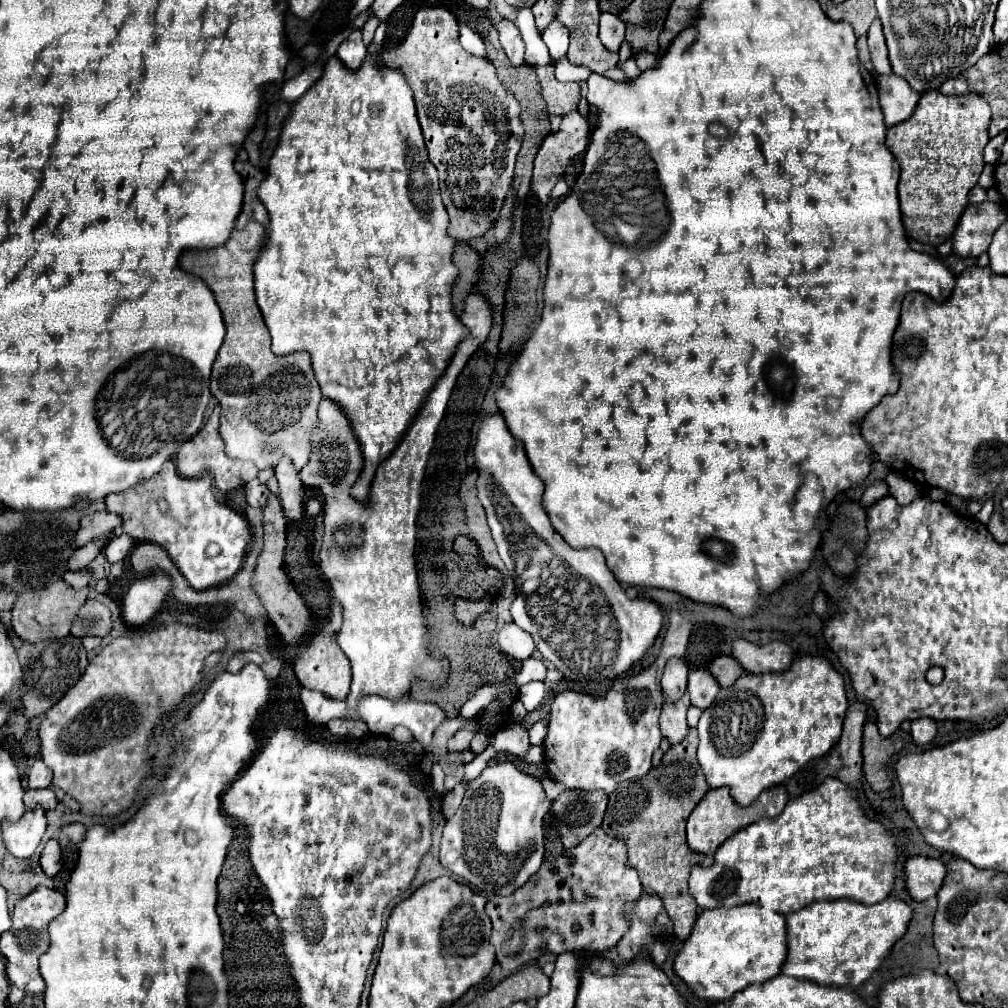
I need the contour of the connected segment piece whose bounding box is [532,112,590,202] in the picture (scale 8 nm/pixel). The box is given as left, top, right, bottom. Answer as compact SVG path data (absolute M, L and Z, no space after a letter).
M570 112L562 118L562 126L558 132L552 132L548 134L544 140L542 140L542 146L534 158L534 176L532 176L532 190L534 194L540 198L540 202L548 202L550 200L550 190L554 188L558 176L564 174L570 158L582 154L586 150L586 144L588 144L588 138L590 138L590 126L588 122L578 114L578 112Z

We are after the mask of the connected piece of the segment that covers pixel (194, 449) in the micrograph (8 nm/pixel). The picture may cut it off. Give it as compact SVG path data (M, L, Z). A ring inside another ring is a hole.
M220 406L214 408L210 420L202 426L202 430L180 446L178 456L176 456L176 466L178 466L178 472L184 478L194 478L194 476L200 476L204 472L210 474L214 478L216 488L220 488L222 492L230 492L230 490L234 490L238 486L246 486L258 474L258 468L252 462L234 460L234 458L226 456L224 442L220 438Z

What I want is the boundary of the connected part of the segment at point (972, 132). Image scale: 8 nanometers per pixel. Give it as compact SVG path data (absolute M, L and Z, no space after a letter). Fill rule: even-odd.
M934 90L920 96L908 120L888 128L886 146L900 164L902 224L916 242L938 246L952 236L958 216L968 206L968 192L984 168L982 148L988 142L988 124L990 106L980 94L944 96Z

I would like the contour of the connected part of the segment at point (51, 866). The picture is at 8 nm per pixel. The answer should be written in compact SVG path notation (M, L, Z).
M48 840L44 850L42 850L42 856L40 856L40 866L44 870L46 876L56 876L62 868L60 864L60 844L58 840Z

